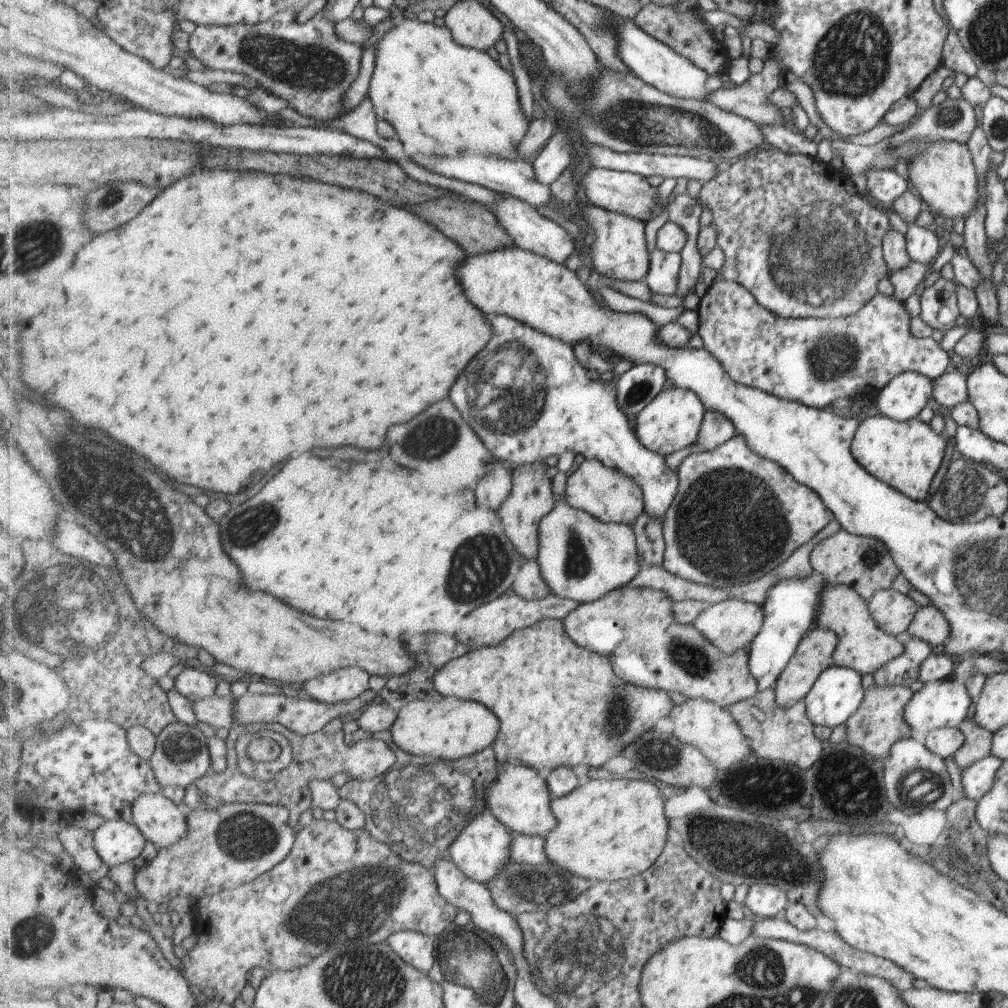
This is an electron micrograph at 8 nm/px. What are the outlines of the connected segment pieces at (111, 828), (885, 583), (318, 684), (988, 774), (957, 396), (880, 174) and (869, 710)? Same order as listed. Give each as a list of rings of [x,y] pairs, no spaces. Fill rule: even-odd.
[[[122,819],[105,821],[94,834],[96,850],[109,868],[135,861],[147,847],[141,830]]]
[[[841,528],[814,546],[810,554],[810,565],[822,582],[849,585],[866,602],[875,592],[889,589],[898,570],[895,562],[889,558],[888,549],[880,540],[853,535]]]
[[[357,667],[339,669],[331,674],[319,676],[305,683],[300,690],[302,694],[323,703],[339,704],[357,700],[369,691],[370,675]]]
[[[988,755],[986,758],[977,760],[975,764],[961,770],[961,788],[963,797],[975,802],[979,801],[993,786],[997,771],[1001,768],[1001,760]]]
[[[958,371],[946,372],[930,381],[931,396],[938,405],[951,409],[968,401],[966,376]]]
[[[870,168],[864,172],[866,190],[871,199],[889,206],[894,198],[898,198],[907,190],[909,184],[891,169]]]
[[[870,685],[865,689],[863,702],[855,714],[844,722],[846,726],[846,741],[850,746],[857,746],[865,754],[865,758],[873,758],[878,764],[888,756],[889,750],[897,740],[913,736],[912,729],[905,722],[904,708],[911,699],[911,690],[905,686]]]

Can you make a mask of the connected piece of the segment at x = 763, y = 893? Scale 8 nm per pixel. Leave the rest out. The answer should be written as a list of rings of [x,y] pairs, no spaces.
[[[757,883],[749,886],[742,903],[755,916],[775,917],[785,906],[785,893],[775,885]]]

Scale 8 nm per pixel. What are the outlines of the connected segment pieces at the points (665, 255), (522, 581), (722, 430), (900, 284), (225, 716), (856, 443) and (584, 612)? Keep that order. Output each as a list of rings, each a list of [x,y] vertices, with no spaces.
[[[658,246],[651,253],[651,267],[646,282],[653,293],[674,294],[679,280],[680,254],[661,250]]]
[[[527,561],[514,582],[514,592],[522,599],[538,601],[549,598],[552,594],[547,581],[544,581],[540,564]]]
[[[707,411],[700,424],[699,434],[692,442],[698,452],[712,451],[736,434],[732,421],[727,420],[721,414]]]
[[[909,261],[903,270],[887,273],[887,279],[893,287],[892,296],[895,297],[897,302],[903,302],[903,300],[906,300],[911,294],[915,293],[915,288],[931,272],[931,265],[931,263],[920,264],[916,261]]]
[[[213,696],[192,702],[197,720],[213,729],[232,729],[235,725],[235,696]]]
[[[879,413],[862,418],[850,442],[850,453],[857,464],[877,480],[915,501],[925,500],[929,482],[943,460],[943,448],[945,442],[933,434],[927,424],[916,418],[895,421]]]
[[[625,587],[624,589],[617,589],[616,591],[610,592],[607,596],[600,598],[599,600],[579,605],[569,616],[564,618],[564,625],[569,636],[582,647],[590,649],[596,653],[604,653],[612,659],[612,667],[614,668],[617,675],[621,680],[634,684],[640,687],[647,687],[650,689],[659,689],[667,692],[677,692],[682,694],[687,699],[694,699],[698,696],[702,699],[712,700],[716,705],[724,708],[733,706],[733,704],[739,703],[742,700],[753,697],[756,694],[756,679],[750,672],[747,662],[747,654],[741,649],[737,652],[723,652],[721,648],[717,648],[717,645],[710,643],[691,623],[683,624],[678,623],[673,618],[673,602],[670,596],[665,591],[649,588],[649,587]]]

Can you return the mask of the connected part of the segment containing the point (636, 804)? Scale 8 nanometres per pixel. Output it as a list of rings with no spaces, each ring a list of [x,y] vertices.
[[[591,779],[579,785],[575,790],[562,797],[554,797],[552,811],[557,824],[545,837],[544,851],[551,867],[560,867],[574,876],[589,879],[591,882],[620,881],[630,879],[649,870],[665,850],[669,836],[669,819],[665,816],[665,798],[667,790],[657,788],[655,784],[637,779],[610,780]]]

